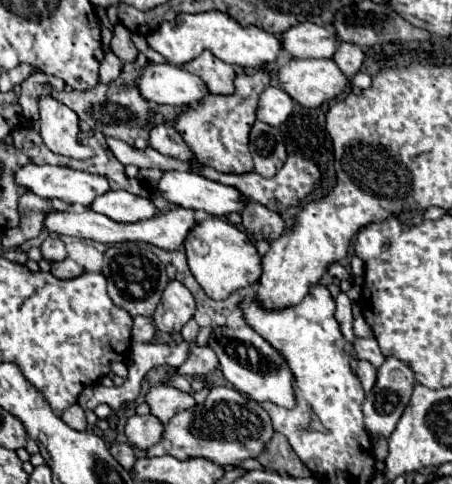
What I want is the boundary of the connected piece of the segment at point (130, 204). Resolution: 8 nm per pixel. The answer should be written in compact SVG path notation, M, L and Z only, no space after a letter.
M110 190L102 196L98 196L90 208L94 212L100 212L116 222L138 222L138 220L148 220L158 212L158 208L148 200L148 198L140 198L134 196L126 190Z

